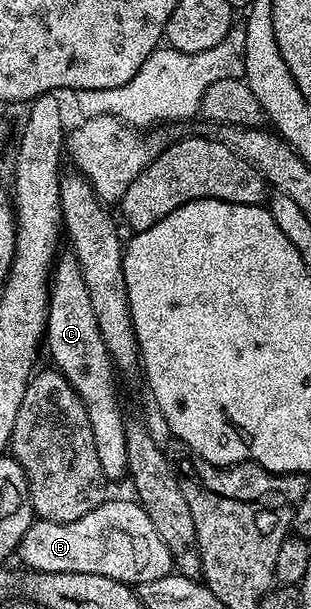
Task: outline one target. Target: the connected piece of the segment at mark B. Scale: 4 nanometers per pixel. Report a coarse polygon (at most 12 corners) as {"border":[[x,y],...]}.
{"border":[[134,498],[77,521],[36,518],[24,568],[128,585],[173,560]]}

